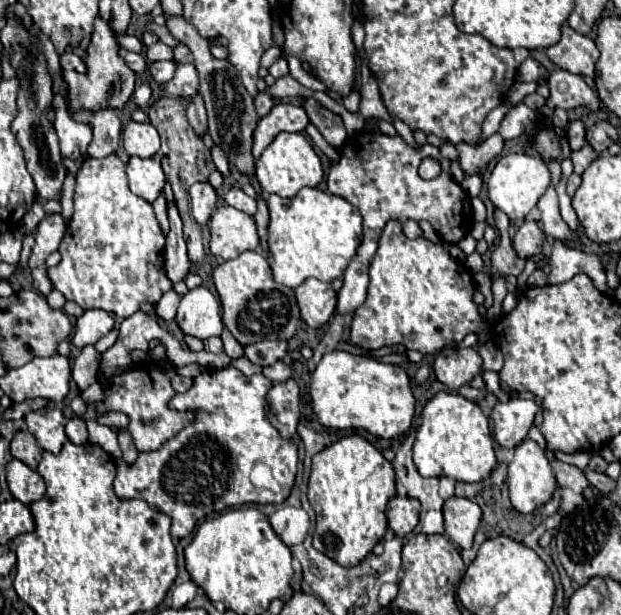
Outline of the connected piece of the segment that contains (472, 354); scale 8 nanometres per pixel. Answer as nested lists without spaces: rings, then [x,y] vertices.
[[[446,346],[434,362],[434,372],[442,384],[450,386],[450,390],[458,390],[482,372],[482,358],[476,348]]]

